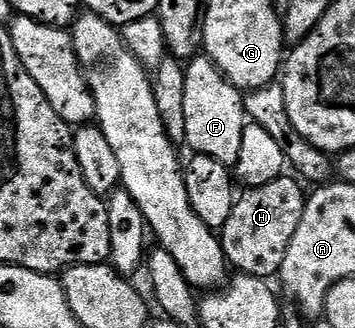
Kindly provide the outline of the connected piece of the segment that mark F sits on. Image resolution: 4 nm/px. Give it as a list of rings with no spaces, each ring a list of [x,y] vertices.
[[[198,55],[185,65],[187,75],[187,92],[183,95],[183,115],[187,122],[184,144],[193,148],[194,154],[202,153],[219,163],[233,167],[239,159],[239,143],[243,143],[243,131],[247,124],[245,115],[245,98],[242,90],[236,89],[219,71],[212,59]]]

